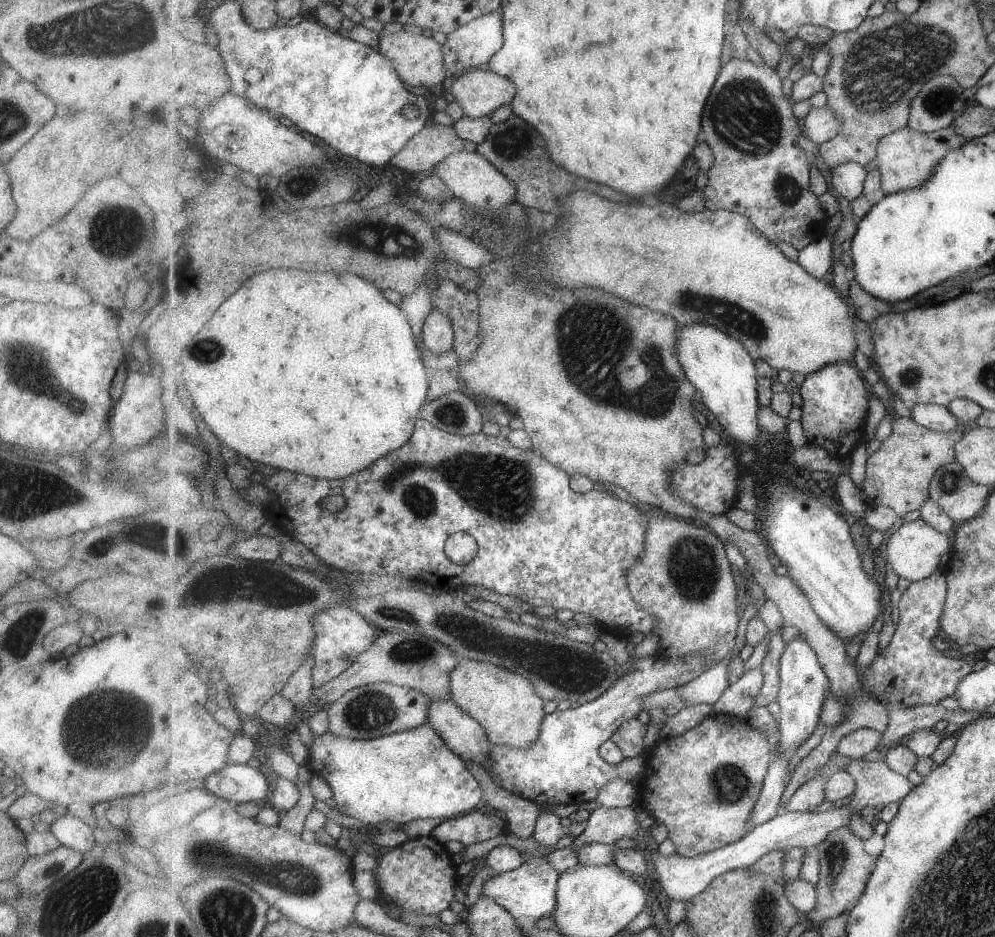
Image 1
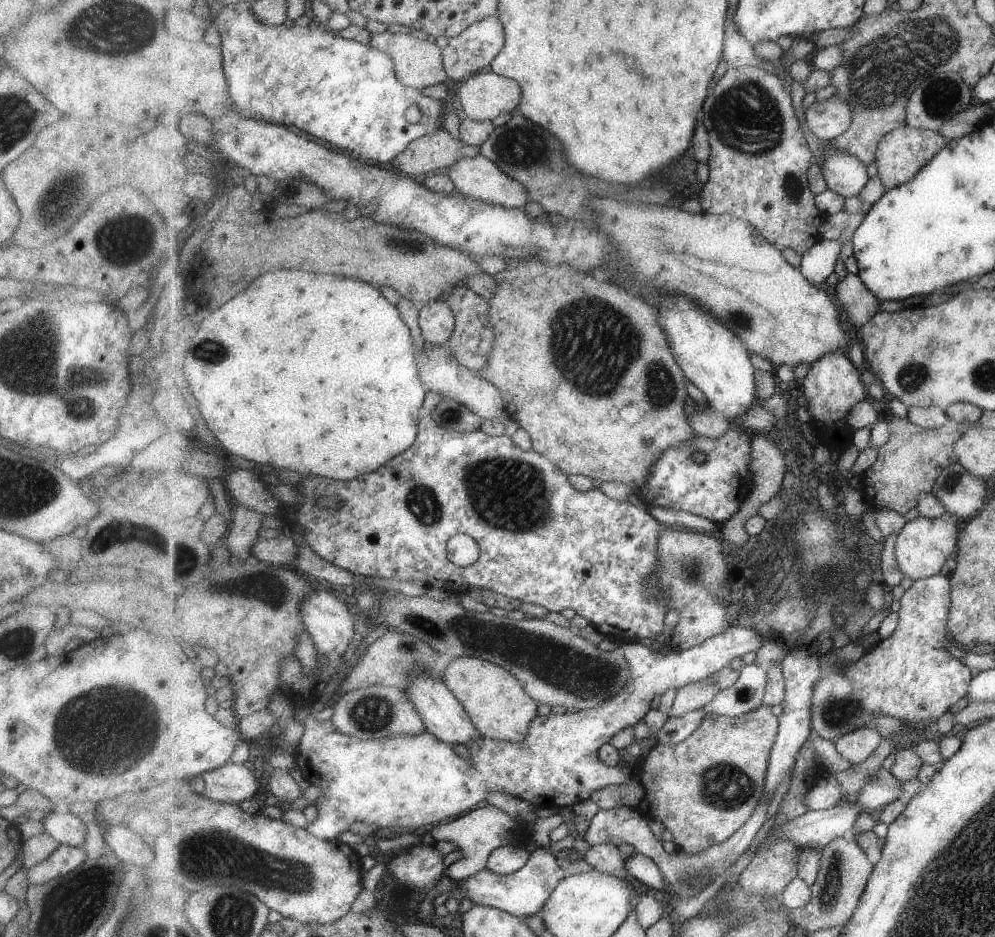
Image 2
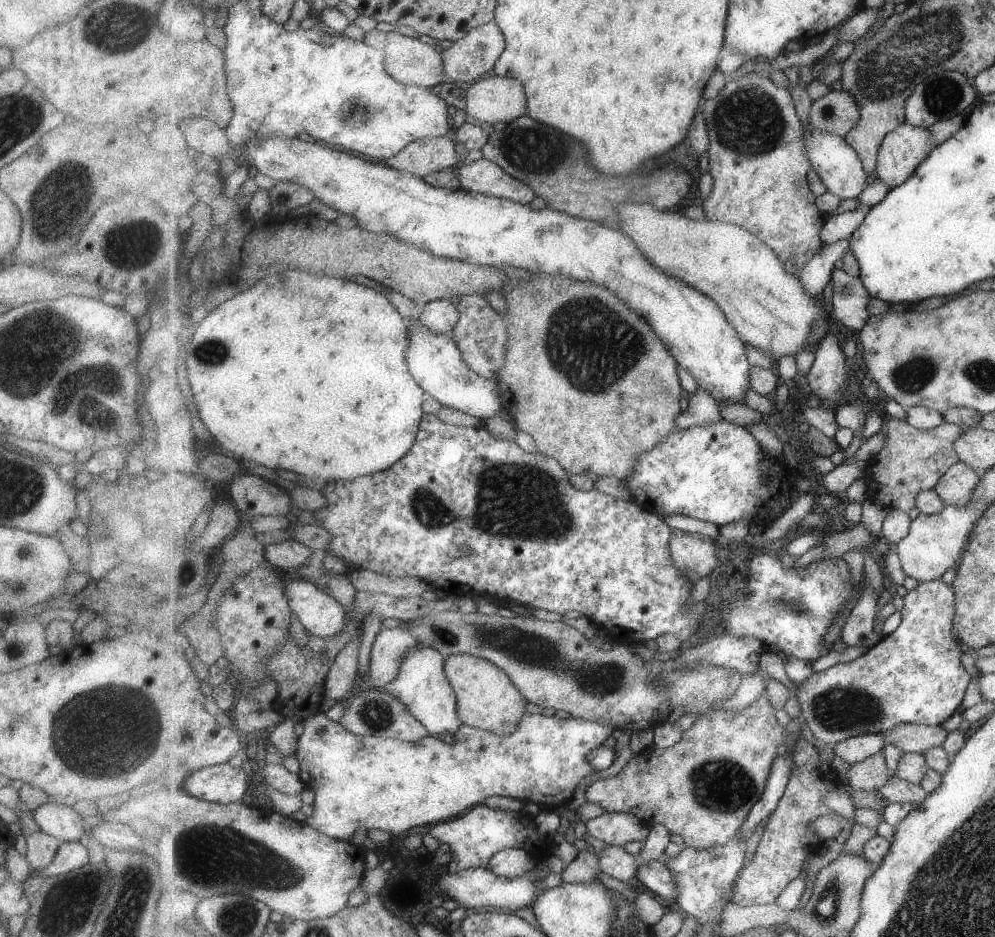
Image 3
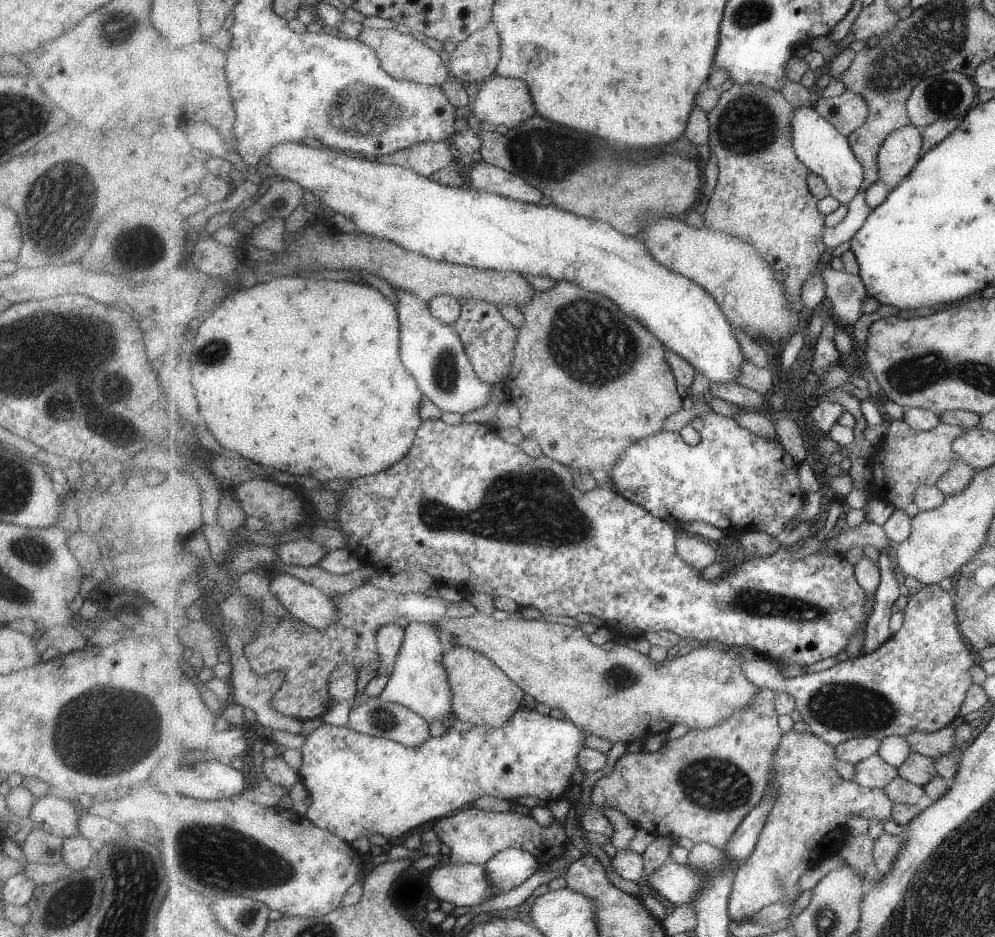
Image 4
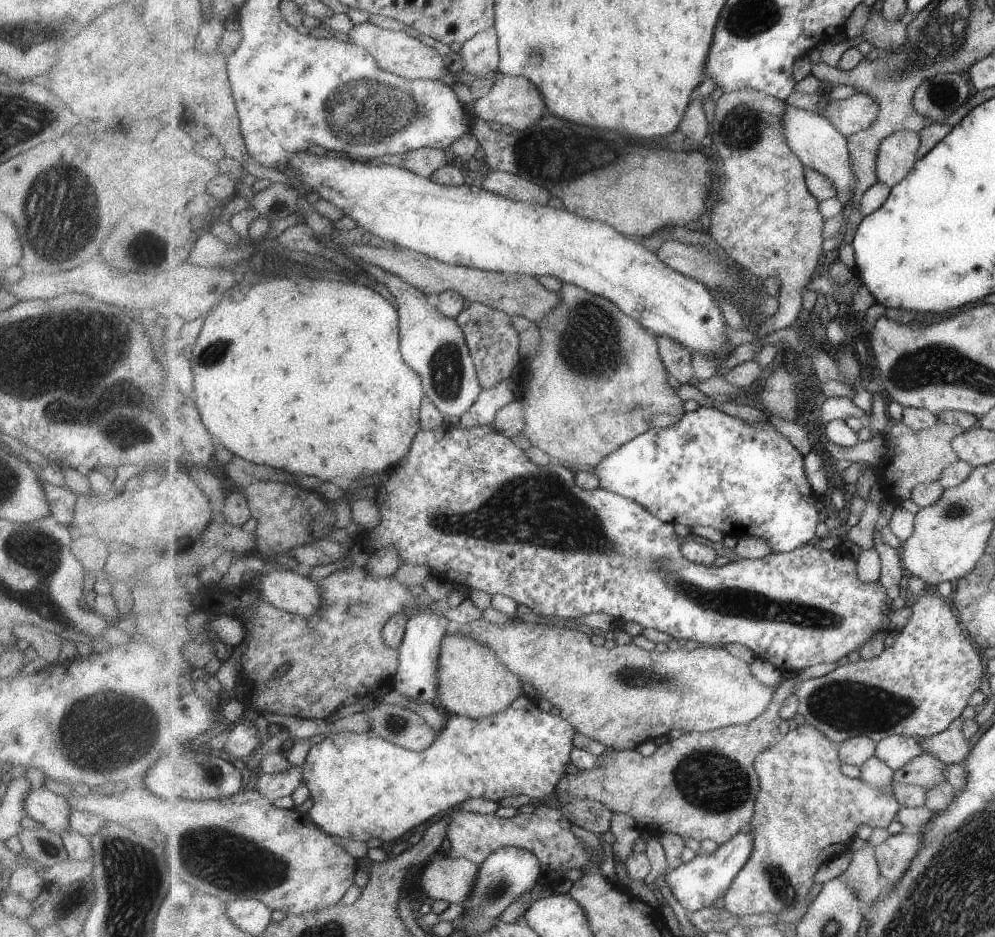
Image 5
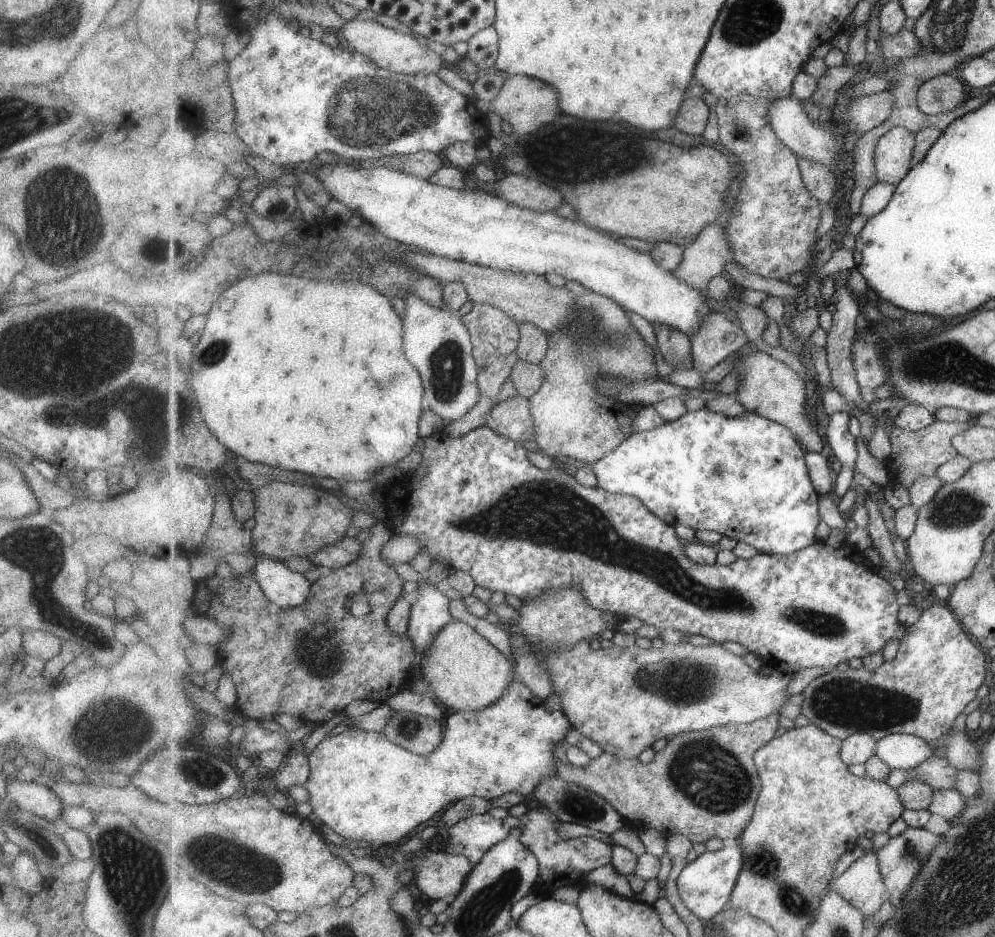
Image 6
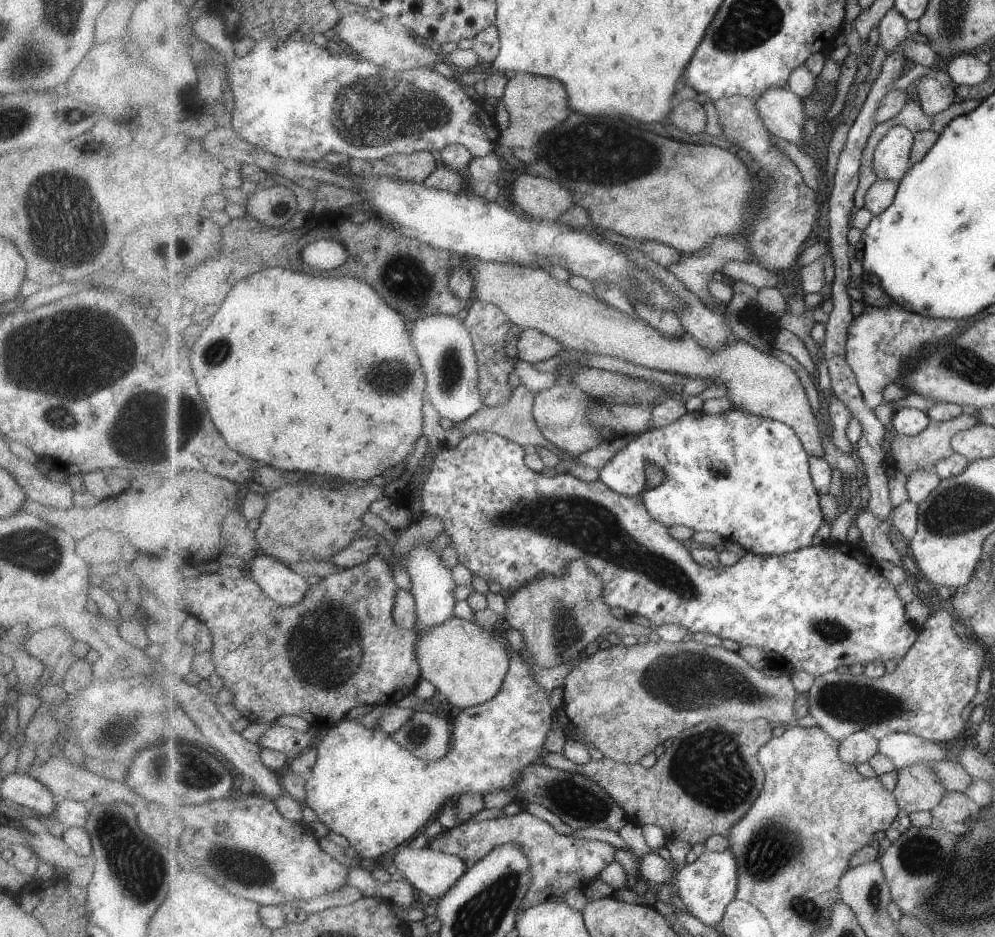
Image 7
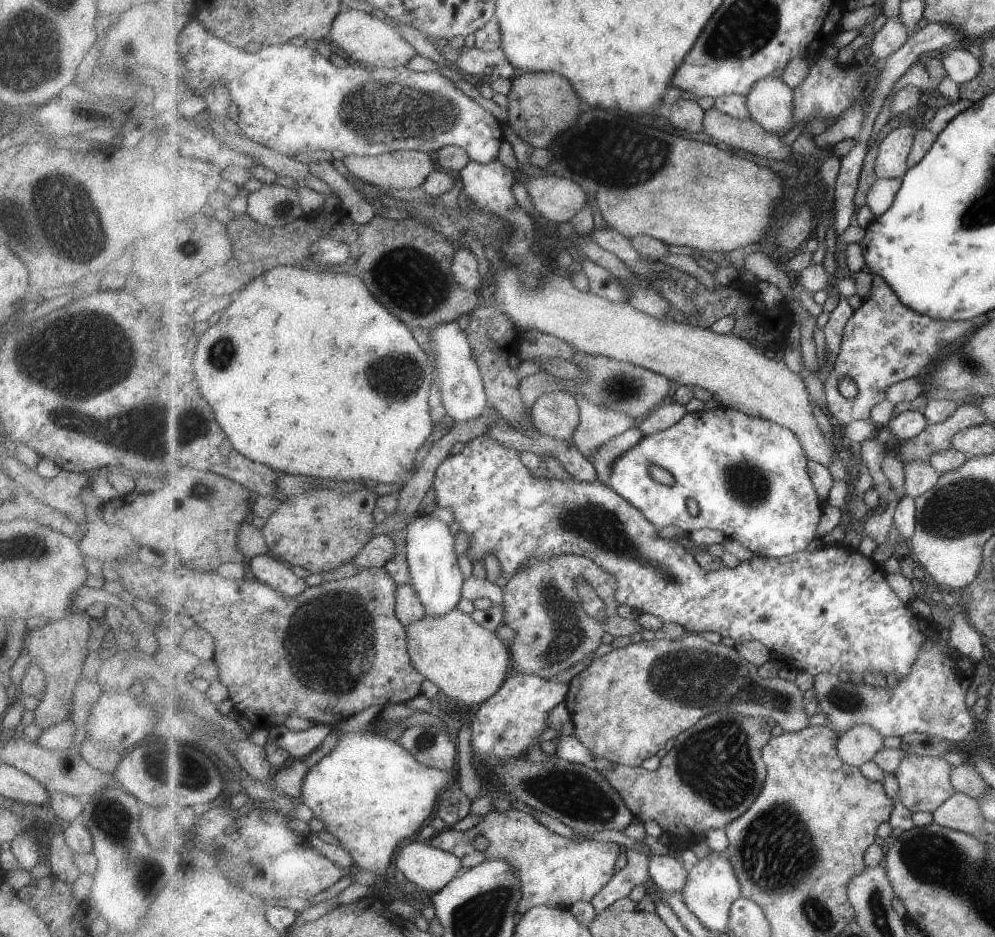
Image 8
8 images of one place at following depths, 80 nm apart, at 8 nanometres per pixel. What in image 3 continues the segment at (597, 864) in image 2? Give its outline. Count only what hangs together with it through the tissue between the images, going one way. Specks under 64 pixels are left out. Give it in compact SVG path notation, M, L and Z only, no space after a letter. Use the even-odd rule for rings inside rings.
M607 845L597 856L604 873L623 883L637 880L640 865L623 845Z

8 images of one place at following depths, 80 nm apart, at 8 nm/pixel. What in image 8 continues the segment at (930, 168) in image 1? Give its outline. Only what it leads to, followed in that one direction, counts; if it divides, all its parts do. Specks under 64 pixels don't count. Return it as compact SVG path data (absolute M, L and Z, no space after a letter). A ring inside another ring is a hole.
M897 127L879 144L876 171L879 179L903 178L908 168L908 158L911 154L916 137L915 128Z

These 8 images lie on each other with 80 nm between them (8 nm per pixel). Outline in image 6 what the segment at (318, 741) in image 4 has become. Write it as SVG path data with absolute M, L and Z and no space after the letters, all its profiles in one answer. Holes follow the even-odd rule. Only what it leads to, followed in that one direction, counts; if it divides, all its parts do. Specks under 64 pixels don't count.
M515 678L512 680L510 687L506 690L506 695L503 695L498 703L486 709L476 711L449 712L445 718L444 741L435 752L428 755L418 755L413 751L399 746L394 741L389 740L385 733L366 731L359 727L351 727L338 735L326 737L309 754L310 777L304 784L310 792L308 803L313 808L313 812L316 814L317 818L342 837L350 838L351 840L361 840L361 842L365 840L365 842L368 842L370 845L369 848L381 848L381 846L387 846L387 844L389 844L389 846L399 844L403 838L407 838L407 836L413 832L413 828L425 824L425 822L431 820L435 814L439 814L441 810L446 810L453 805L453 802L455 803L465 797L476 796L489 799L503 796L503 794L507 794L507 792L516 792L528 800L528 796L534 793L539 783L542 783L545 779L550 779L553 775L557 775L559 760L557 760L555 756L555 747L561 743L565 743L565 736L567 736L569 728L573 726L563 710L547 710L545 704L545 699L537 696L527 684L523 684L521 680Z

